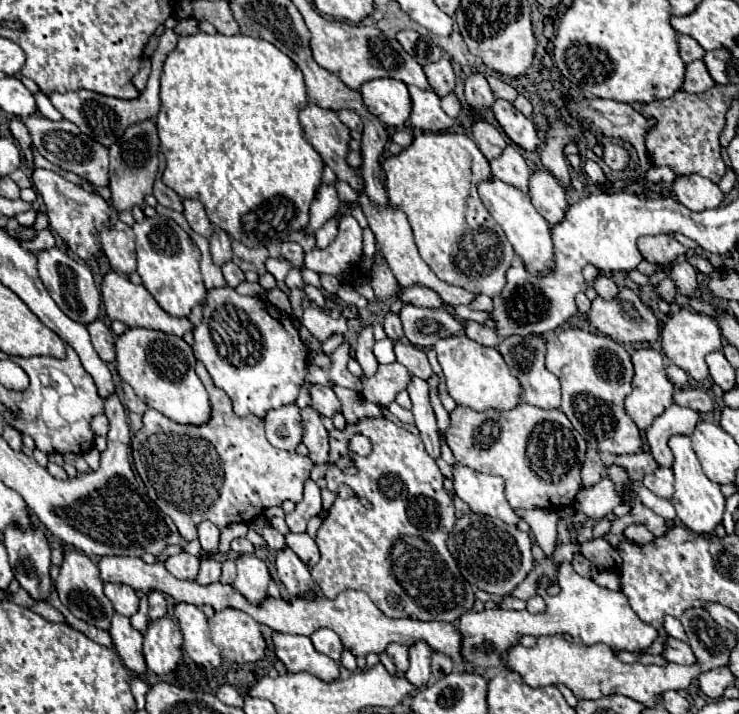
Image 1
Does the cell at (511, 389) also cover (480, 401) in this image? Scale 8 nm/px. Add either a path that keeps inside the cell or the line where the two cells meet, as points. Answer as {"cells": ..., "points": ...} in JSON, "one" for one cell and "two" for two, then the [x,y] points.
{"cells":"one","points":[[495,385]]}

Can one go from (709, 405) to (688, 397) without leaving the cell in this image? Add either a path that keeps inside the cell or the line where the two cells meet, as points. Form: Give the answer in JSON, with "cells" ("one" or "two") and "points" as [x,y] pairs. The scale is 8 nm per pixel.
{"cells":"one","points":[[700,395]]}

